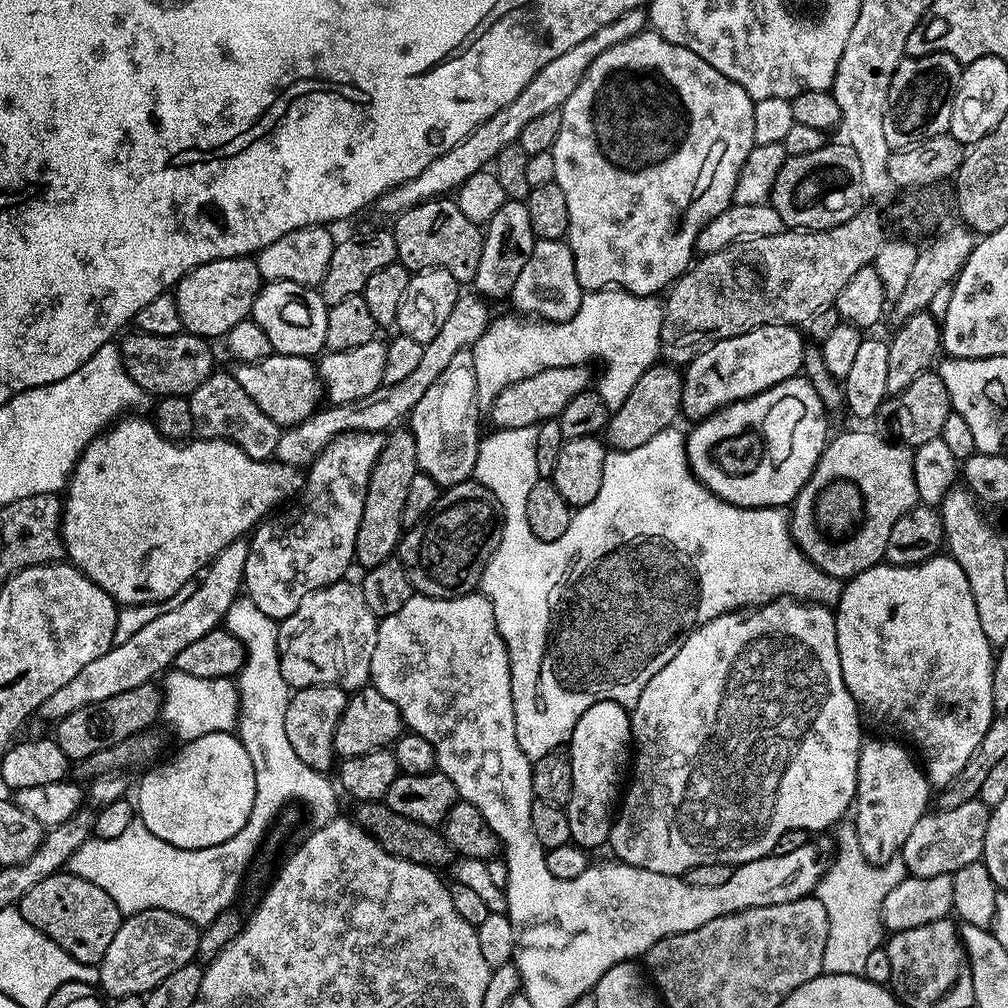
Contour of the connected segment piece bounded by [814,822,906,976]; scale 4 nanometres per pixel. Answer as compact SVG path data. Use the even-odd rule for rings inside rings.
M841 823L835 832L836 857L833 860L831 857L814 893L822 906L826 906L826 918L830 922L822 966L827 974L858 976L866 970L866 954L881 947L885 939L886 929L880 916L883 899L904 880L906 869L904 861L899 858L887 860L879 866L870 864L858 846L858 834L851 823Z

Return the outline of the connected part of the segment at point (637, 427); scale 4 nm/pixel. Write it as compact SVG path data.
M664 362L653 364L652 368L642 374L622 406L618 406L609 415L606 429L607 443L617 452L634 450L634 446L650 442L654 434L662 434L662 430L673 427L677 423L676 415L679 417L682 412L680 403L683 385L684 377L675 367Z

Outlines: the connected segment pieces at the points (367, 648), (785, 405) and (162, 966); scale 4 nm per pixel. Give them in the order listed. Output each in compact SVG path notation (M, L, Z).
M341 582L319 588L311 592L286 619L279 621L280 633L276 639L280 655L282 678L286 678L289 689L305 688L311 684L333 684L351 694L357 688L369 683L372 671L370 662L374 658L378 617L366 606L366 598L362 598L362 590L355 583Z
M795 375L764 392L693 423L686 436L688 465L718 498L739 508L784 508L806 486L830 439L828 416L814 386Z
M155 908L127 915L121 921L117 934L114 934L114 942L110 942L110 950L106 950L98 965L99 987L104 987L112 998L144 996L158 986L166 974L197 959L200 933L199 927L174 911Z

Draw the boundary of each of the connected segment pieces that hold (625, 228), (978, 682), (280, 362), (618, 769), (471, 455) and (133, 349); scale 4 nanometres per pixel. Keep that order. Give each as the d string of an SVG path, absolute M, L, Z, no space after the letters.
M645 30L634 38L626 38L626 42L618 42L618 46L610 46L610 50L605 50L603 54L598 54L598 58L594 58L594 62L590 62L590 70L586 70L582 82L578 82L578 90L574 90L574 94L570 94L570 98L566 98L560 113L562 114L562 130L558 130L558 142L554 142L551 151L554 158L554 174L556 175L554 182L558 186L562 186L562 194L566 194L566 210L570 210L570 226L568 227L566 243L568 249L574 254L574 270L578 274L581 289L584 292L599 292L615 286L625 292L632 292L636 296L656 296L660 294L660 291L663 293L665 289L675 284L680 279L680 275L688 271L693 263L694 253L696 252L696 239L706 226L706 222L718 218L718 214L722 214L722 210L726 210L734 203L732 195L734 194L734 186L738 182L738 174L742 170L742 162L746 162L750 150L757 145L754 138L754 102L750 98L750 94L746 94L746 90L742 90L742 86L738 86L738 82L726 78L726 74L718 74L718 70L714 70L714 66L710 66L710 62L698 58L698 54L694 54L694 50L686 50L686 46L666 42L666 38L662 38L657 32Z
M948 554L901 568L878 563L843 585L834 615L842 678L857 709L874 723L893 728L897 737L905 736L900 738L918 753L929 785L936 790L945 788L970 762L970 754L978 750L978 742L986 738L994 719L994 645L982 634L978 606L974 606L974 594L970 594L962 566Z
M273 354L253 364L237 363L235 367L234 375L238 386L242 386L242 390L246 390L250 398L254 398L258 410L262 410L262 414L266 414L266 418L276 424L300 424L310 418L321 403L319 400L322 400L322 385L318 368L307 356Z
M613 700L594 702L594 706L590 706L574 726L574 734L567 745L572 759L572 793L566 811L570 818L572 843L582 849L603 849L608 843L612 821L616 819L622 789L630 772L631 744L629 709Z
M471 351L454 354L446 370L438 374L434 386L422 394L418 406L410 414L410 427L414 434L414 450L418 450L417 469L424 472L441 489L469 479L476 471L478 446L482 439L480 415L482 409L476 403L474 358Z
M139 330L133 331L133 336L128 336L124 341L119 341L118 347L120 357L126 366L126 374L130 374L130 378L134 378L134 382L138 382L145 394L151 394L153 397L161 396L191 396L194 390L198 390L198 386L202 386L202 382L206 382L206 378L211 376L214 371L212 365L212 348L207 339L203 336L191 336L189 332L181 330L173 336L155 336L154 334L146 334Z

